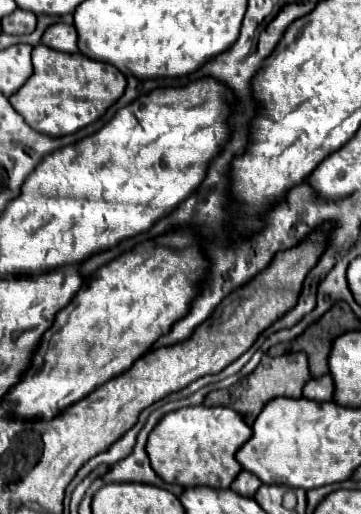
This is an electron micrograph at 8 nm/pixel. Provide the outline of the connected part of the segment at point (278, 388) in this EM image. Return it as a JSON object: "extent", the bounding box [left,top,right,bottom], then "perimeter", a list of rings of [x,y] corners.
{"extent":[204,353,310,425],"perimeter":[[[288,353],[288,355],[282,355],[282,357],[268,357],[266,355],[252,375],[240,379],[230,389],[212,391],[204,399],[204,405],[232,407],[234,411],[238,411],[244,417],[244,421],[248,425],[252,425],[256,415],[262,411],[262,407],[270,399],[274,399],[274,397],[302,397],[302,387],[308,379],[310,379],[310,371],[308,371],[308,361],[306,361],[304,353]]]}

